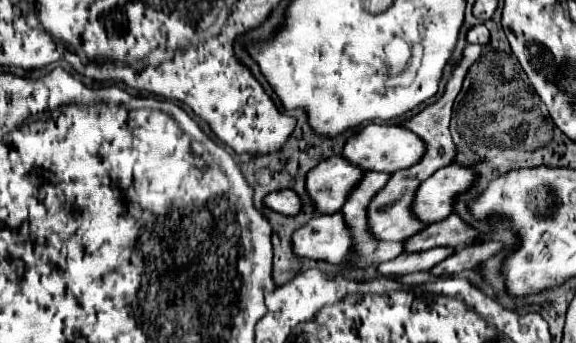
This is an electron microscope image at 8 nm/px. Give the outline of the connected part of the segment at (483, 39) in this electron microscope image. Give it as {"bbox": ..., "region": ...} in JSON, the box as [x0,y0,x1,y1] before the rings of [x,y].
{"bbox":[468,24,490,46],"region":[[[476,24],[474,28],[470,28],[468,32],[468,42],[470,44],[480,44],[480,46],[486,46],[490,42],[490,32],[484,24]]]}

